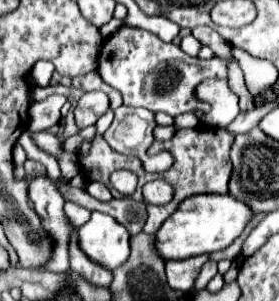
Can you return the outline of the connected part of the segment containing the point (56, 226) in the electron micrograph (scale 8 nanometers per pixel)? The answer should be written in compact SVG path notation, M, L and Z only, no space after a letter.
M37 175L29 183L29 199L35 203L35 211L43 219L43 229L53 237L55 253L45 265L47 271L67 271L69 269L69 235L71 225L65 219L59 189L47 175Z

